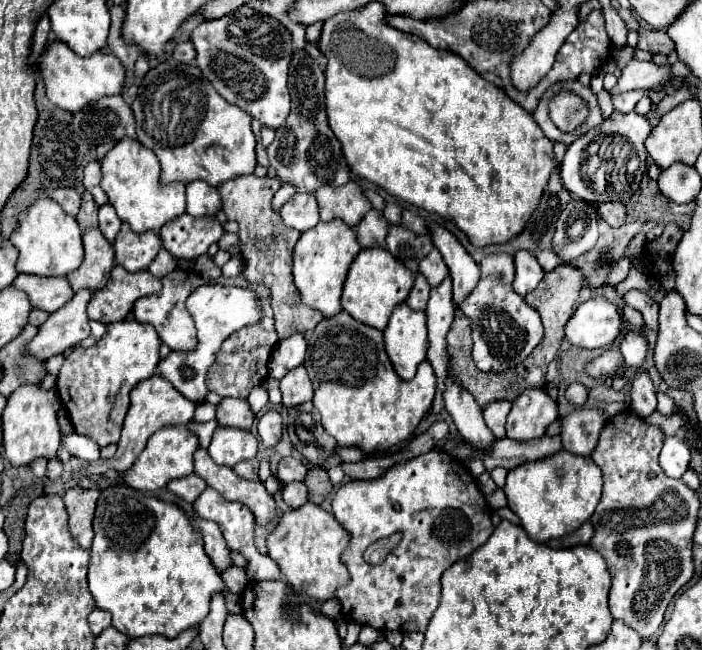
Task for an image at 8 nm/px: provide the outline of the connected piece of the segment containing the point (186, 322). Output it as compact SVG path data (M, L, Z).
M175 269L169 275L163 277L163 287L161 291L141 297L135 301L133 305L133 315L137 321L141 323L149 323L155 327L159 339L169 347L169 349L179 349L179 351L191 351L197 345L197 329L193 325L191 315L185 309L185 299L189 297L189 293L203 285L203 277L193 273L193 271L183 271L183 269Z

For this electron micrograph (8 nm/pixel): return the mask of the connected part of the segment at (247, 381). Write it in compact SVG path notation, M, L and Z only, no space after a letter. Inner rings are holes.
M243 277L237 279L223 279L221 283L235 283L238 287L245 289L253 289L257 293L257 301L261 307L261 321L257 325L246 326L245 329L235 331L231 337L227 337L217 353L217 359L213 363L213 367L207 373L207 387L209 391L223 395L223 397L239 397L245 399L251 391L251 387L259 385L265 377L267 377L267 361L269 355L275 347L275 343L279 341L277 333L275 333L275 325L273 325L273 311L269 305L269 293L261 293L261 285L249 285Z

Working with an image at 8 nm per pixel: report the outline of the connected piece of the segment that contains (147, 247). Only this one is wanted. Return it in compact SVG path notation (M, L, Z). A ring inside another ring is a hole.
M121 225L121 231L113 243L115 261L129 273L143 271L155 259L161 249L161 237L157 233L133 233L129 225Z

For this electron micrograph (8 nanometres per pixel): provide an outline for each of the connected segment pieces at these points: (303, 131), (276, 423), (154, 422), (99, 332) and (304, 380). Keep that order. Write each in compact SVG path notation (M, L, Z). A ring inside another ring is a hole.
M297 49L289 65L291 113L283 129L277 131L275 141L267 147L267 153L269 163L275 167L281 183L293 185L299 193L315 193L319 185L345 185L349 181L349 167L341 155L341 145L327 125L323 85L325 75L319 69L319 61L305 49Z
M267 411L259 423L257 423L257 431L259 431L259 437L261 441L271 447L275 445L279 439L281 439L281 431L283 431L283 425L281 425L281 415L277 411Z
M153 375L153 377L145 379L143 383L135 385L131 391L131 405L129 405L129 411L127 411L127 417L125 417L125 423L121 429L121 441L119 441L119 449L117 449L115 457L99 459L95 463L85 465L79 469L79 475L85 475L85 473L97 473L99 475L99 473L105 473L107 469L117 469L117 471L125 473L137 461L137 457L145 449L147 439L157 429L161 429L163 425L187 423L189 419L193 419L193 411L195 411L195 405L189 399L185 399L179 391L175 391L167 379L163 379L161 375Z
M90 321L91 334L87 337L87 341L83 340L80 344L83 347L90 347L95 345L101 337L103 337L103 333L105 333L105 324L99 323L99 321Z
M303 365L295 367L281 379L281 393L283 393L283 405L293 407L301 405L309 399L313 399L313 385Z

